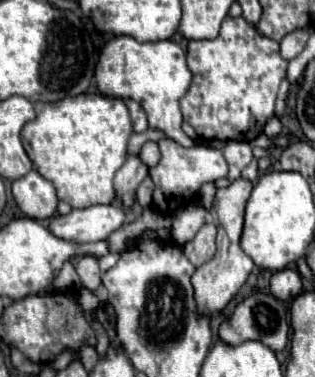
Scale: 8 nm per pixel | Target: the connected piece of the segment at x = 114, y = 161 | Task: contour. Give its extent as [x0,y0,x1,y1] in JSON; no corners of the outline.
[21,94,133,208]

